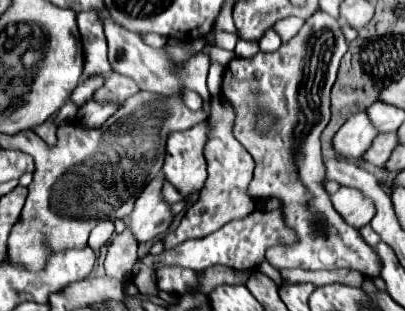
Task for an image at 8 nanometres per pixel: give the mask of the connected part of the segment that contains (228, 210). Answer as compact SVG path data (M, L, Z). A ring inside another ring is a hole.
M211 96L209 106L211 106L211 112L207 118L209 136L207 136L207 144L203 148L209 178L207 178L203 190L199 192L197 202L181 218L179 226L173 232L167 232L163 236L165 250L171 250L171 248L183 244L189 238L207 236L207 234L215 232L219 226L227 224L229 220L243 218L255 210L255 200L247 194L247 184L251 182L251 176L253 176L253 158L233 136L235 108L223 96Z

